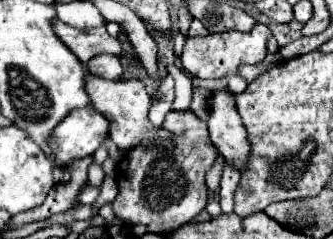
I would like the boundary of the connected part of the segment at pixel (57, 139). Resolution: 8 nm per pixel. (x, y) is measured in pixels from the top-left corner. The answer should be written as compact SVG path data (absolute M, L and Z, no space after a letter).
M75 109L53 133L53 151L57 159L65 165L73 159L93 155L109 135L109 125L109 119L97 109Z

